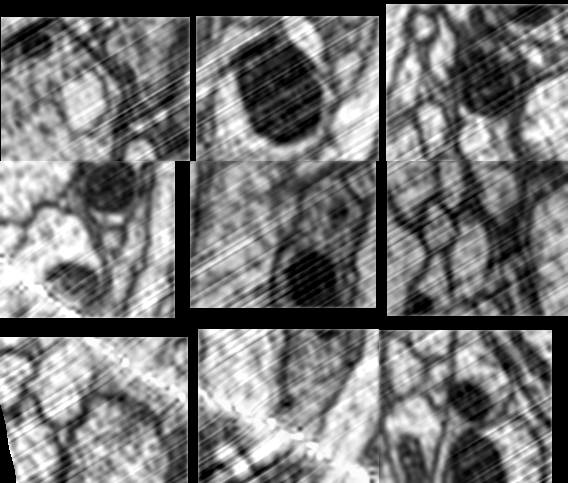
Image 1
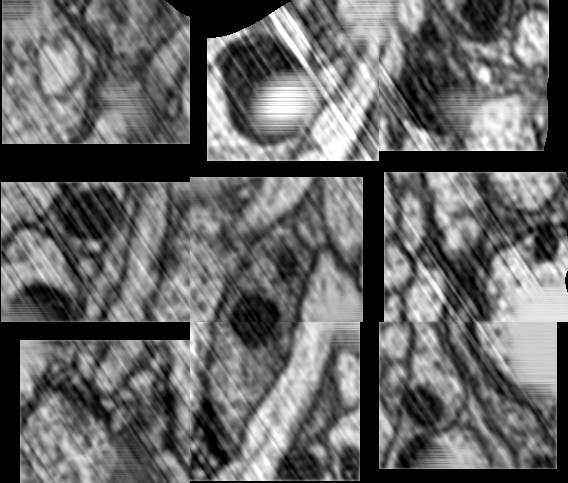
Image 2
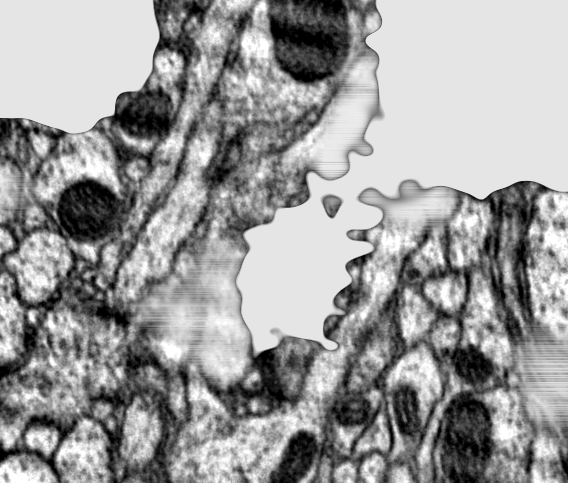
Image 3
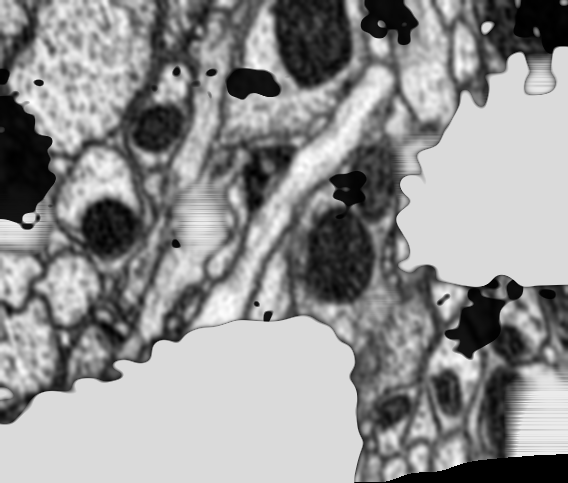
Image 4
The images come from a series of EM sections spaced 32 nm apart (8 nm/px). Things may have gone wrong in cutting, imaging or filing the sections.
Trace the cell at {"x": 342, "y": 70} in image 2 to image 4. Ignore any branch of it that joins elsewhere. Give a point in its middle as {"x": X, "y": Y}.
{"x": 380, "y": 50}

